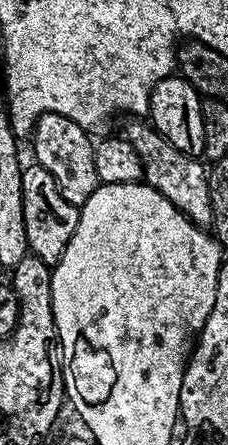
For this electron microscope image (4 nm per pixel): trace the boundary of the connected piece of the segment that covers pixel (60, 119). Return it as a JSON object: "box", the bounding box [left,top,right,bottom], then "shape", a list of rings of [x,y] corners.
{"box":[33,114,100,209],"shape":[[[44,114],[36,122],[34,135],[33,159],[52,178],[56,178],[56,186],[60,186],[60,194],[72,202],[72,206],[81,209],[87,198],[98,189],[100,183],[96,174],[96,164],[94,162],[94,144],[91,137],[72,118],[64,118],[64,114]]]}

